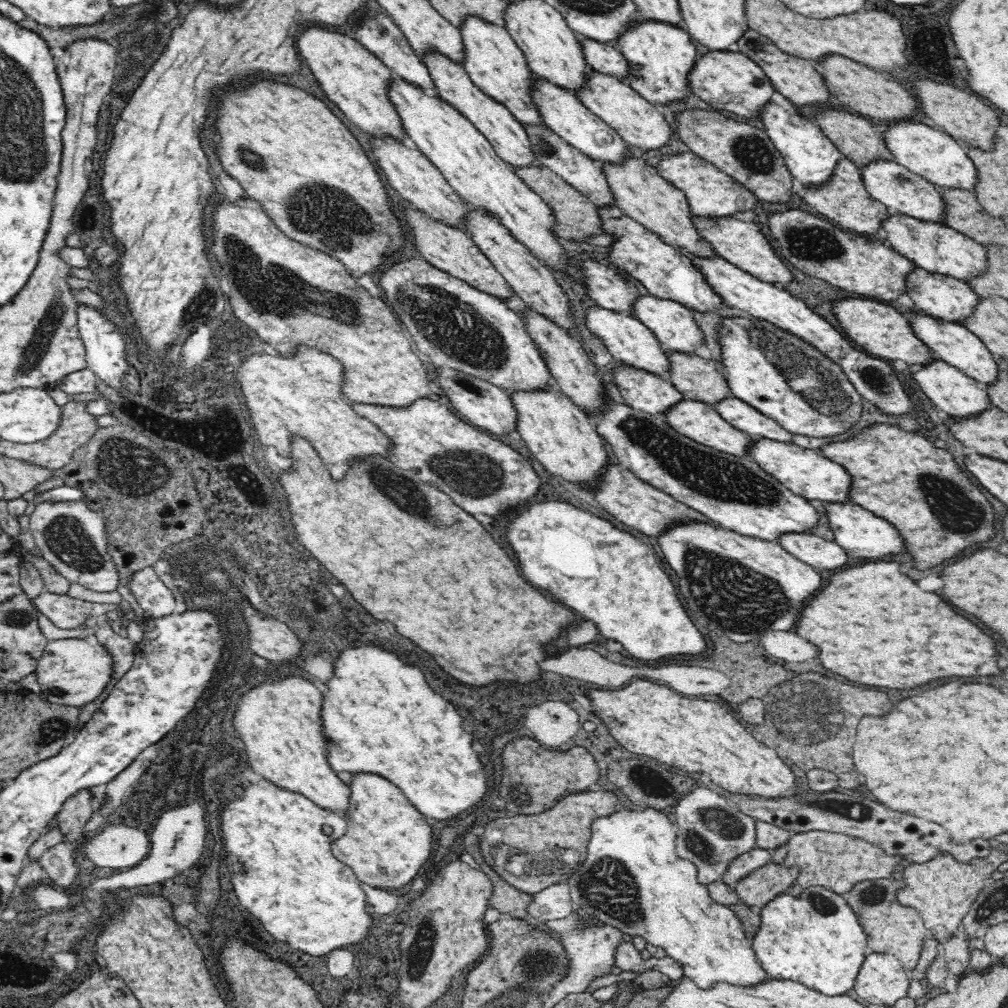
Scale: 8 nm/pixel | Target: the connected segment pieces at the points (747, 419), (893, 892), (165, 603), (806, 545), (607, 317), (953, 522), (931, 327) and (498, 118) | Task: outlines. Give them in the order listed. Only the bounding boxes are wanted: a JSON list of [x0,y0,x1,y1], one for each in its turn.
[[713,397,792,443],[843,877,927,969],[127,567,178,620],[777,533,849,570],[584,305,669,378],[820,422,996,570],[910,311,998,386],[423,51,539,167]]

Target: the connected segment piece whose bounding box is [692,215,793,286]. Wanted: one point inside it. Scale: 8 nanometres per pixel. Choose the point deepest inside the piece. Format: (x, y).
(743, 244)

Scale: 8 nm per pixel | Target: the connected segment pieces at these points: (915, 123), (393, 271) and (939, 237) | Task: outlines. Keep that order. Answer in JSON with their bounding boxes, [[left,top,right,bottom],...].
[[883,119,978,192],[378,259,556,392],[882,214,988,282]]

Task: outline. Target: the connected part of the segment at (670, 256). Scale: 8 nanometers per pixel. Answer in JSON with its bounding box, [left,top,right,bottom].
[598,208,743,318]

